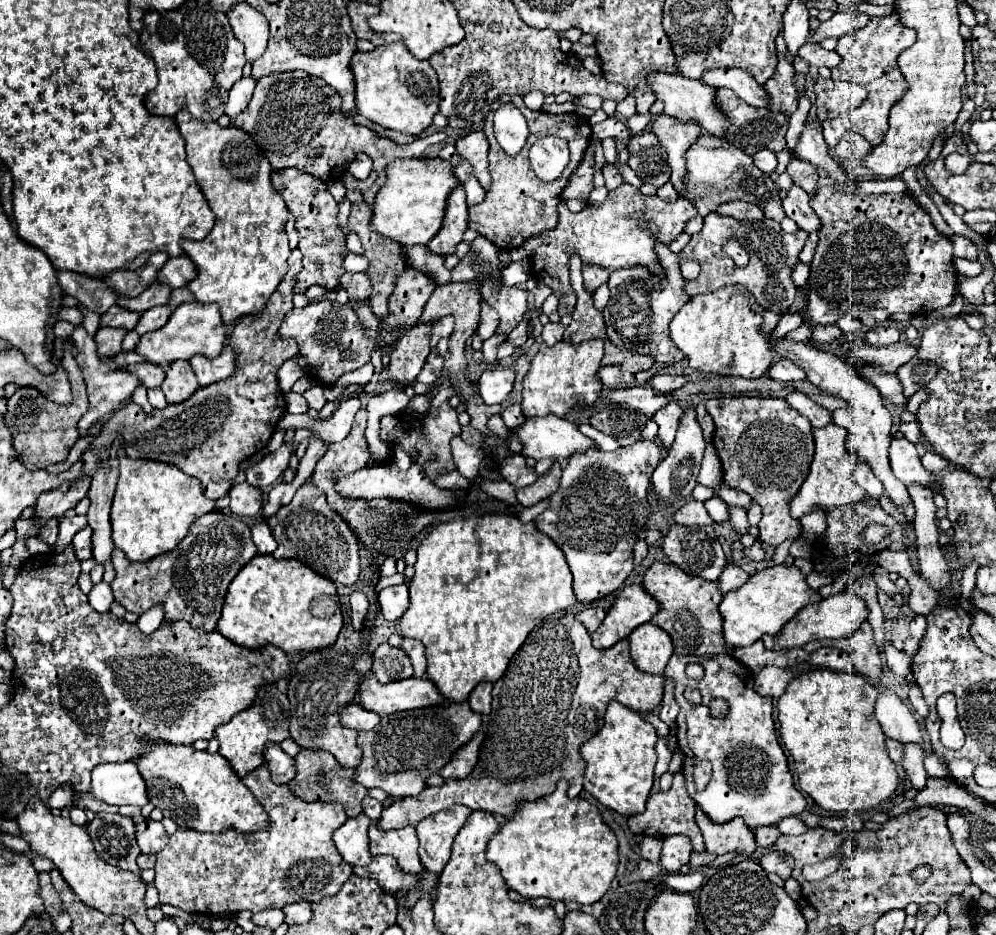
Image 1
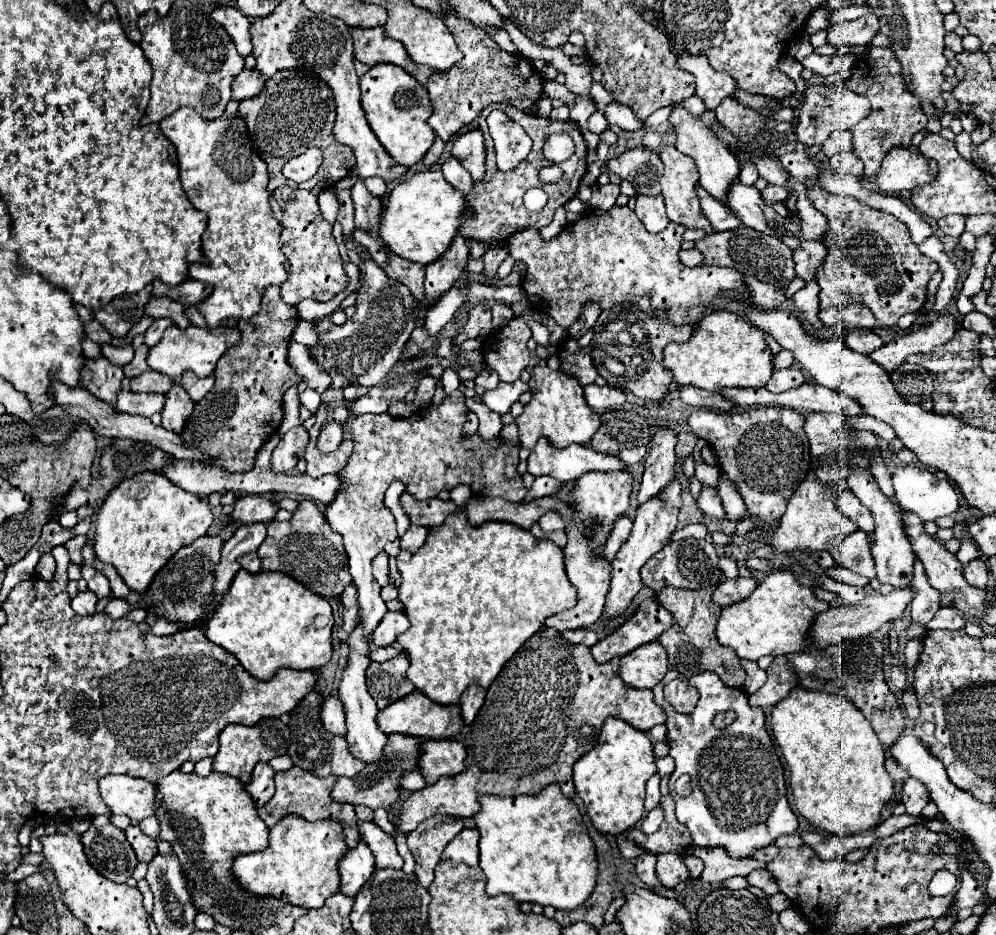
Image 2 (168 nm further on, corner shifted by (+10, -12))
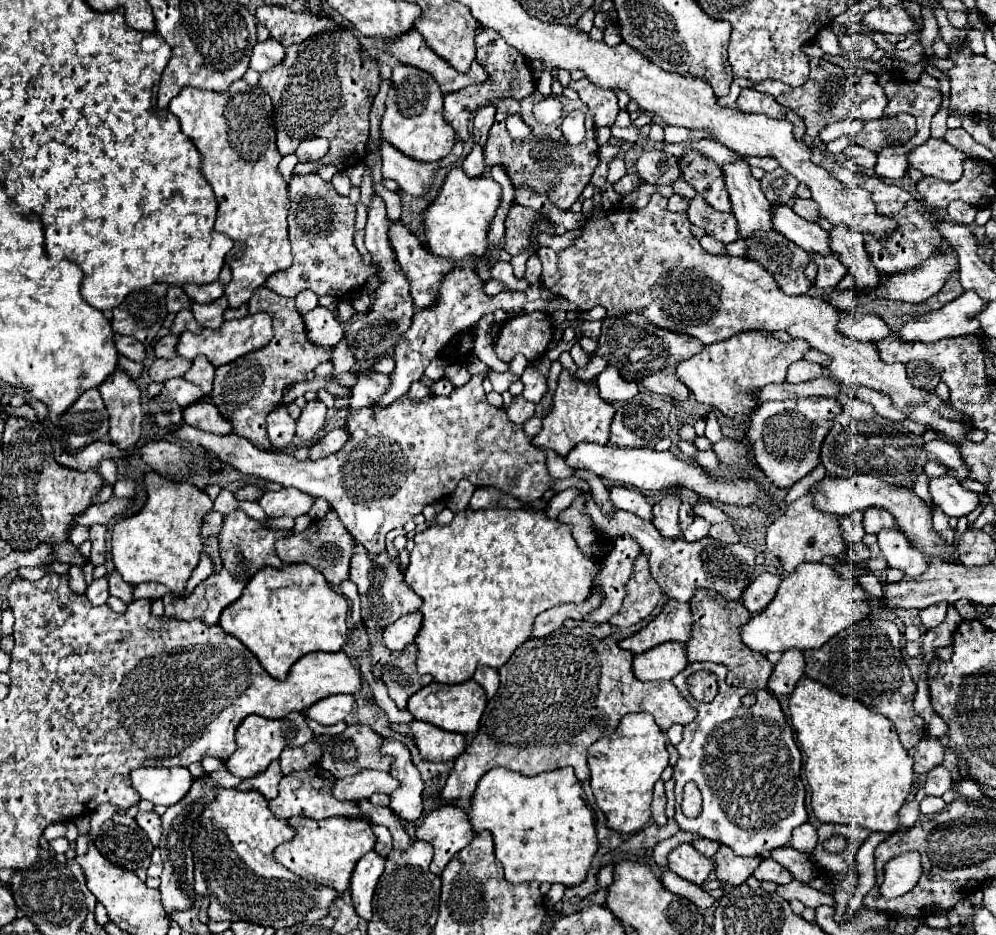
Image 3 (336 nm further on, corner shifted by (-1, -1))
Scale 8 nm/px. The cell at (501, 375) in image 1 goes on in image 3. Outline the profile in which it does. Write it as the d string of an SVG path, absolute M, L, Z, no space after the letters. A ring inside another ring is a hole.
M529 365L525 371L523 371L523 375L521 375L521 381L523 381L523 393L519 395L521 399L525 399L525 401L539 401L541 397L543 397L543 393L547 391L547 381L545 381L545 377L533 367L533 365Z

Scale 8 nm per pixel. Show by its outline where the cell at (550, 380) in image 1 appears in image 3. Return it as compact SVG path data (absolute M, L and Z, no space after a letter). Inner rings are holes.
M563 369L557 381L557 389L553 393L553 409L543 417L541 431L533 437L533 445L553 449L561 457L565 457L569 449L573 449L579 441L593 441L605 445L609 443L609 427L613 413L613 405L599 397L595 383L575 379L571 373L567 373L567 369Z

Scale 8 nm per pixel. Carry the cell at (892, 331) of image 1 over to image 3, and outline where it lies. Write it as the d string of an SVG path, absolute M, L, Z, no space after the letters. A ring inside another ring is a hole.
M853 311L845 319L841 319L839 329L857 341L871 341L871 343L877 343L881 341L881 337L889 337L891 333L881 317L863 315L859 311Z

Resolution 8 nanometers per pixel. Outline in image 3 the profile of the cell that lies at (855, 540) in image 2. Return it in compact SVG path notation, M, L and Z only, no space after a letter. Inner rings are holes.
M857 511L857 513L853 513L853 515L849 515L849 517L843 519L845 537L847 537L847 541L849 541L851 545L857 543L857 541L861 541L861 537L865 535L861 521L863 521L863 513L861 513L861 511Z

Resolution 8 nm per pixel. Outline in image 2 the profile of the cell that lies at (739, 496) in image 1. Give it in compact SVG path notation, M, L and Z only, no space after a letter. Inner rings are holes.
M698 462L696 464L696 478L704 484L704 486L718 486L718 474L720 474L720 470L716 468L716 466L710 466L710 464L706 464L706 462Z

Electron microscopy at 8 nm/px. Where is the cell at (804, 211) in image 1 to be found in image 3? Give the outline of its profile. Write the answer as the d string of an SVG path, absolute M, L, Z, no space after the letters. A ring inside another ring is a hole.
M829 253L829 257L811 257L811 261L817 265L817 279L815 279L817 287L823 289L835 287L845 273L845 265L841 263L839 253Z

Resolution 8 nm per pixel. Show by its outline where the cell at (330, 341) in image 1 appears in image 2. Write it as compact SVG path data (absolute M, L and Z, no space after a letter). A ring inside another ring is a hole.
M360 256L360 284L358 310L354 318L347 320L344 326L336 326L328 318L320 320L318 332L328 334L328 342L322 342L318 348L310 348L312 358L332 376L334 388L384 386L390 368L398 362L398 356L414 330L416 300L404 284L386 276L370 256Z

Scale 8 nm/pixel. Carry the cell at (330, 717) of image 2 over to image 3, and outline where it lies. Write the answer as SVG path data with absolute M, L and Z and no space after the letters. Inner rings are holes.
M331 695L307 709L307 715L321 725L335 725L343 721L353 707L353 695Z

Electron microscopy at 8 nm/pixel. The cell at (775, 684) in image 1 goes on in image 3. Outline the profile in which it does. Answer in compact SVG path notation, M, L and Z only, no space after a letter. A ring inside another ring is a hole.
M799 649L785 651L769 677L767 691L771 691L773 695L789 695L795 689L797 681L803 677L803 669L803 653Z

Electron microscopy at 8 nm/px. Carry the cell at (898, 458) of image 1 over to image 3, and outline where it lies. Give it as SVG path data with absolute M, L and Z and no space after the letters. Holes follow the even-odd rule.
M951 475L933 477L929 481L929 493L933 499L933 507L941 509L949 517L965 517L979 505L979 495L963 489Z

